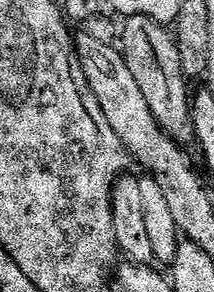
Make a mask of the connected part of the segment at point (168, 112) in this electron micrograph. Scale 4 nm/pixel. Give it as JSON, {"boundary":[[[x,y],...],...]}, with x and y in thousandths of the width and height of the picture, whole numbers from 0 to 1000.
{"boundary":[[[603,55],[570,82],[570,175],[589,226],[607,226],[607,253],[626,253],[664,322],[682,322],[682,349],[729,414],[827,493],[879,500],[893,479],[921,476],[907,356],[888,315],[879,329],[879,288],[860,277],[869,250],[836,192],[827,127],[785,103],[771,86],[678,55]]]}

